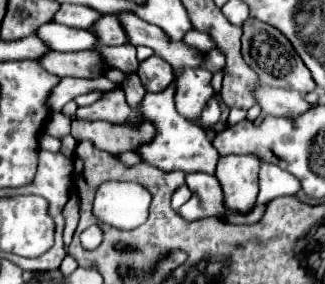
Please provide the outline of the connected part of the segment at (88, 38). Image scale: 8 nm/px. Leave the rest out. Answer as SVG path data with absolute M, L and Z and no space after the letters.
M49 22L39 28L39 38L49 44L49 48L59 52L77 52L77 50L93 50L97 46L97 34L93 30L71 28L65 24Z

